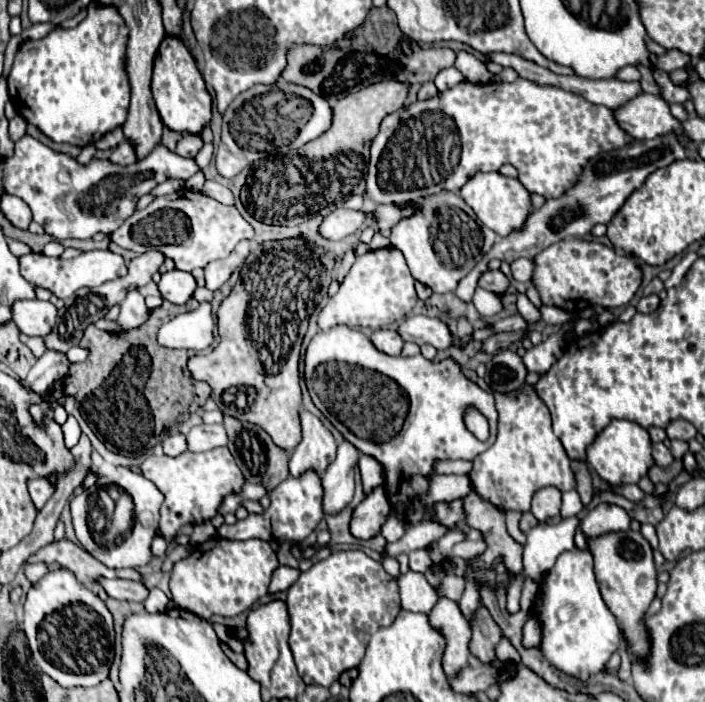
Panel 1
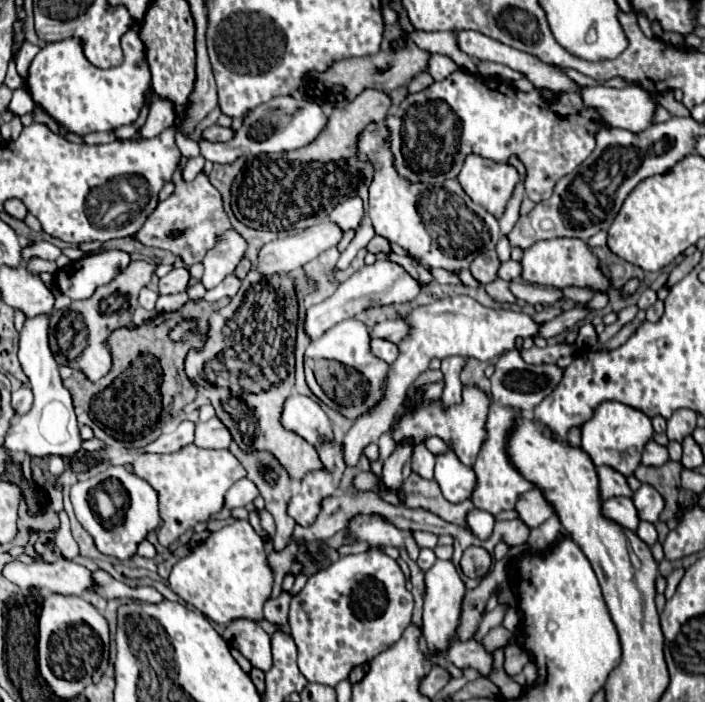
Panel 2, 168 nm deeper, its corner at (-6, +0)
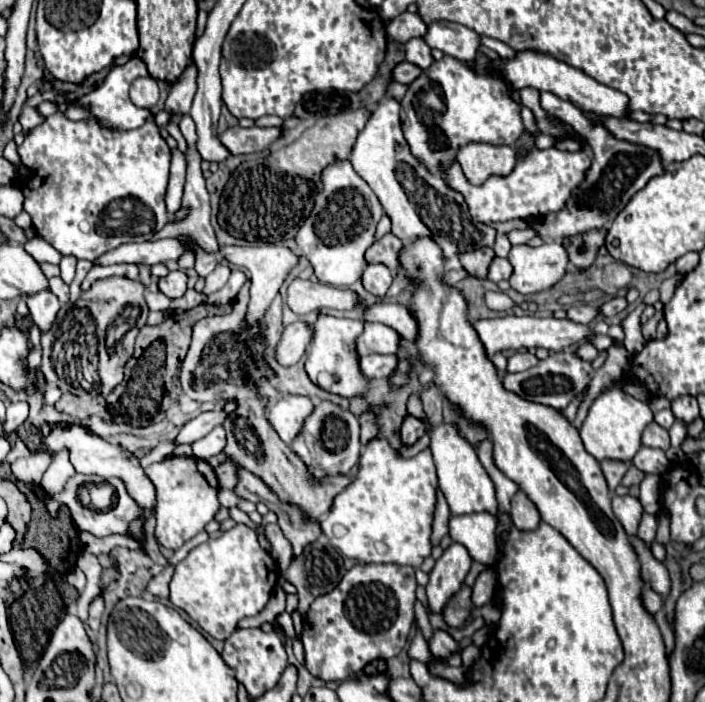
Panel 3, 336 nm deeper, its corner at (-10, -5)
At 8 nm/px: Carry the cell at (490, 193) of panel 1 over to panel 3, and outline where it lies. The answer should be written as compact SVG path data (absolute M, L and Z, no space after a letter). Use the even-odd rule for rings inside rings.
M464 144L458 148L456 160L472 184L482 184L492 174L510 174L516 164L516 152L510 146Z

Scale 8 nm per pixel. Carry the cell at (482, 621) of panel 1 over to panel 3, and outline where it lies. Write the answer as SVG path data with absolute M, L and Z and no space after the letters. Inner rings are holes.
M462 586L462 590L458 590L450 600L448 604L444 606L442 610L442 618L448 626L452 628L462 628L464 626L464 620L468 618L470 610L472 610L472 600L470 600L470 586Z

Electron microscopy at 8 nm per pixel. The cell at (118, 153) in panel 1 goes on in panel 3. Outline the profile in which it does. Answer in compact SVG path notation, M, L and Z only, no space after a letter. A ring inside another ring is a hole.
M190 62L188 68L178 78L178 84L172 86L172 92L170 92L168 100L166 100L168 110L172 110L176 114L190 112L194 92L196 92L196 78L198 78L198 68L196 68L194 62Z

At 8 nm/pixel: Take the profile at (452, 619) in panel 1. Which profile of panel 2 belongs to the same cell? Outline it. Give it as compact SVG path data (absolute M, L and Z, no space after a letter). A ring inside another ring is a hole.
M436 561L432 569L424 573L424 615L422 615L422 625L424 625L424 639L428 643L430 653L446 653L446 643L456 637L456 629L462 617L462 599L466 595L466 585L460 579L456 567L452 561Z

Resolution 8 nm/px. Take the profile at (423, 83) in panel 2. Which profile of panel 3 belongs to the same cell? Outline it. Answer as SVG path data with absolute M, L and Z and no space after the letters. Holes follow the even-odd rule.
M402 62L402 64L396 64L396 66L392 68L392 80L402 82L402 84L410 84L410 82L416 80L420 74L422 74L422 70L420 70L416 64L410 64L410 62Z

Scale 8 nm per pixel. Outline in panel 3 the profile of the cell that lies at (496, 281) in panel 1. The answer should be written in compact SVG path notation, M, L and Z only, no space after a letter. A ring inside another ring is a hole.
M478 248L478 252L466 252L466 256L458 256L460 264L478 278L486 278L488 274L488 266L494 258L494 250L492 248Z

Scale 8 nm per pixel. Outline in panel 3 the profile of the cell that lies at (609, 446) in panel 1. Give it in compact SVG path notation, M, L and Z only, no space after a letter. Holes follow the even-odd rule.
M622 388L604 390L590 406L588 416L582 422L580 436L586 450L600 462L604 458L612 460L632 460L634 454L640 450L640 436L644 428L654 420L652 410L646 402L636 400L634 396L626 394Z

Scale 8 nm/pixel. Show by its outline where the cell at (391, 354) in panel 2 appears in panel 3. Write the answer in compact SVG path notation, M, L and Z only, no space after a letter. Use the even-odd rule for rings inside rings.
M368 354L360 358L360 368L366 378L386 378L396 366L396 356Z

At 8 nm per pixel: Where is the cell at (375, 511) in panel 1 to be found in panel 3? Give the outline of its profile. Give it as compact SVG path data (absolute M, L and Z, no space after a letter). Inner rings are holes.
M408 414L408 416L404 418L404 422L402 422L400 432L402 432L402 442L404 442L404 444L414 444L420 436L426 434L426 422Z

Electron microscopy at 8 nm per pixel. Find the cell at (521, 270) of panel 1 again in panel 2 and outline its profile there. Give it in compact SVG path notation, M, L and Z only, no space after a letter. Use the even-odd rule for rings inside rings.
M506 261L500 265L500 271L498 271L498 277L504 279L504 281L518 281L522 277L522 265L516 263L516 261Z

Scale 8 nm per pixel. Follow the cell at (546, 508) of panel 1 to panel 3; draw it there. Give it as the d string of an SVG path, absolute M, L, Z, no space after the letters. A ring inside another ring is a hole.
M518 490L518 492L512 496L510 506L512 506L512 510L510 510L512 522L514 522L520 530L534 530L534 528L538 528L538 524L540 524L538 508L530 502L530 498L528 498L522 490Z

